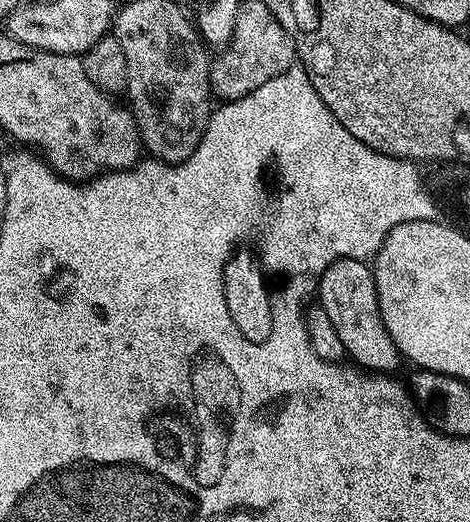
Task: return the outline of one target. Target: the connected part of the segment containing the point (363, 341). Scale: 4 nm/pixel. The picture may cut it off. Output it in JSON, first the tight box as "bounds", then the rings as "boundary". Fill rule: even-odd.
{"bounds":[318,259,401,373],"boundary":[[[334,259],[318,277],[318,295],[318,306],[325,309],[333,329],[337,329],[344,352],[352,355],[358,366],[372,373],[395,373],[401,356],[379,317],[374,270],[362,259]]]}

